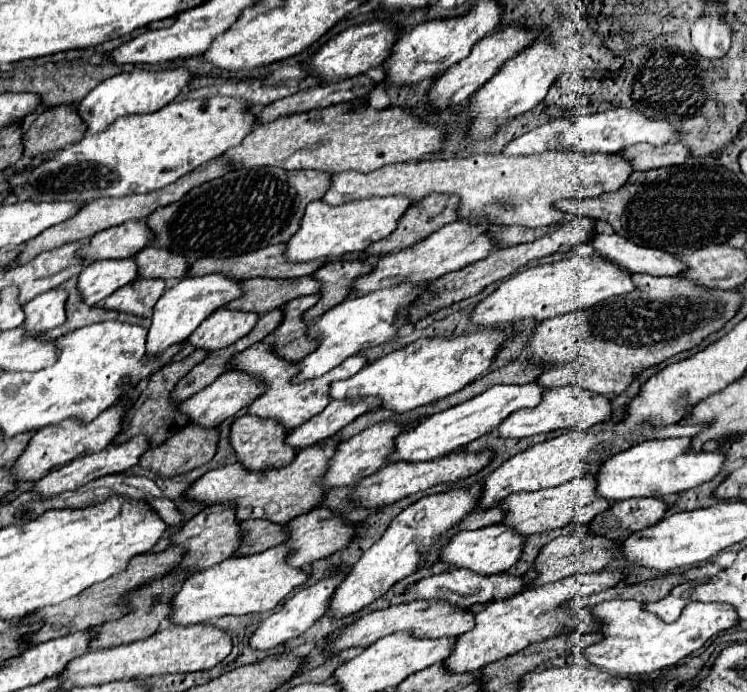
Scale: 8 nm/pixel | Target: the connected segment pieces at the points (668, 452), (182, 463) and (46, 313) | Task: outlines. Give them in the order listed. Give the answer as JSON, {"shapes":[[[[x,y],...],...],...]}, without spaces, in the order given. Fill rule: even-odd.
{"shapes":[[[[660,439],[660,441],[644,441],[630,447],[624,453],[618,453],[610,461],[606,461],[596,477],[598,495],[610,501],[622,501],[632,497],[658,497],[664,499],[668,495],[676,495],[680,491],[694,489],[706,481],[712,481],[726,461],[724,451],[692,451],[692,439]]],[[[192,423],[192,425],[184,427],[182,431],[178,431],[174,437],[170,437],[168,441],[164,441],[162,445],[146,451],[140,457],[140,467],[152,469],[152,471],[156,471],[162,477],[172,477],[172,475],[188,473],[188,471],[208,463],[214,457],[216,449],[218,449],[218,437],[220,437],[218,427],[206,427],[204,429],[198,423]]],[[[50,289],[34,297],[24,305],[24,327],[28,331],[40,333],[62,325],[66,321],[66,297],[68,293],[64,289]]]]}

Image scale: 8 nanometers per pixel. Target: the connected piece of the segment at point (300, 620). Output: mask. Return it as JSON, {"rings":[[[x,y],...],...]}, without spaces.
{"rings":[[[338,571],[338,573],[334,573],[334,575],[330,575],[330,577],[322,579],[322,581],[318,581],[316,585],[304,587],[302,591],[298,591],[292,599],[288,599],[288,601],[282,605],[280,611],[272,613],[270,617],[266,617],[266,619],[260,623],[260,627],[250,635],[250,647],[252,647],[252,649],[262,649],[262,651],[266,651],[266,649],[272,649],[272,647],[278,647],[278,645],[286,643],[288,639],[294,639],[294,637],[302,635],[306,629],[310,629],[310,627],[324,615],[326,605],[328,605],[328,599],[332,597],[334,589],[342,583],[344,575],[346,575],[344,571]]]}

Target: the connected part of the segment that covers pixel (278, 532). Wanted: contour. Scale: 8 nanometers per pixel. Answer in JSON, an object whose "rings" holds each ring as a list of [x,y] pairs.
{"rings":[[[268,519],[242,521],[242,531],[246,537],[242,541],[242,547],[236,551],[236,555],[260,553],[288,541],[288,531],[284,529],[284,525],[276,525]]]}

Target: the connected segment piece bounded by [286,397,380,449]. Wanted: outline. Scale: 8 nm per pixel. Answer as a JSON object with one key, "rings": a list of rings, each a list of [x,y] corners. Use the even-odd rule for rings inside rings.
{"rings":[[[364,397],[364,399],[354,401],[354,403],[334,399],[334,401],[330,401],[330,405],[318,417],[312,417],[302,427],[292,429],[290,435],[286,437],[286,443],[296,447],[296,449],[304,449],[308,445],[314,445],[322,439],[328,439],[328,437],[336,435],[350,421],[354,421],[356,417],[376,409],[378,405],[380,405],[378,397]]]}

